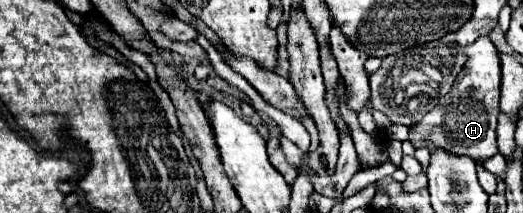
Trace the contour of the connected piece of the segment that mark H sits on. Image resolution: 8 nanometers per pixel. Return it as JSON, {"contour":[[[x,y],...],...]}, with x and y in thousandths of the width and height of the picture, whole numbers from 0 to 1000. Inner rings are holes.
{"contour":[[[935,174],[912,183],[893,221],[889,324],[874,352],[862,427],[820,521],[797,587],[782,606],[782,671],[820,709],[847,700],[862,728],[893,728],[904,756],[931,756],[950,718],[946,596],[954,549],[958,437],[958,277]]]}

